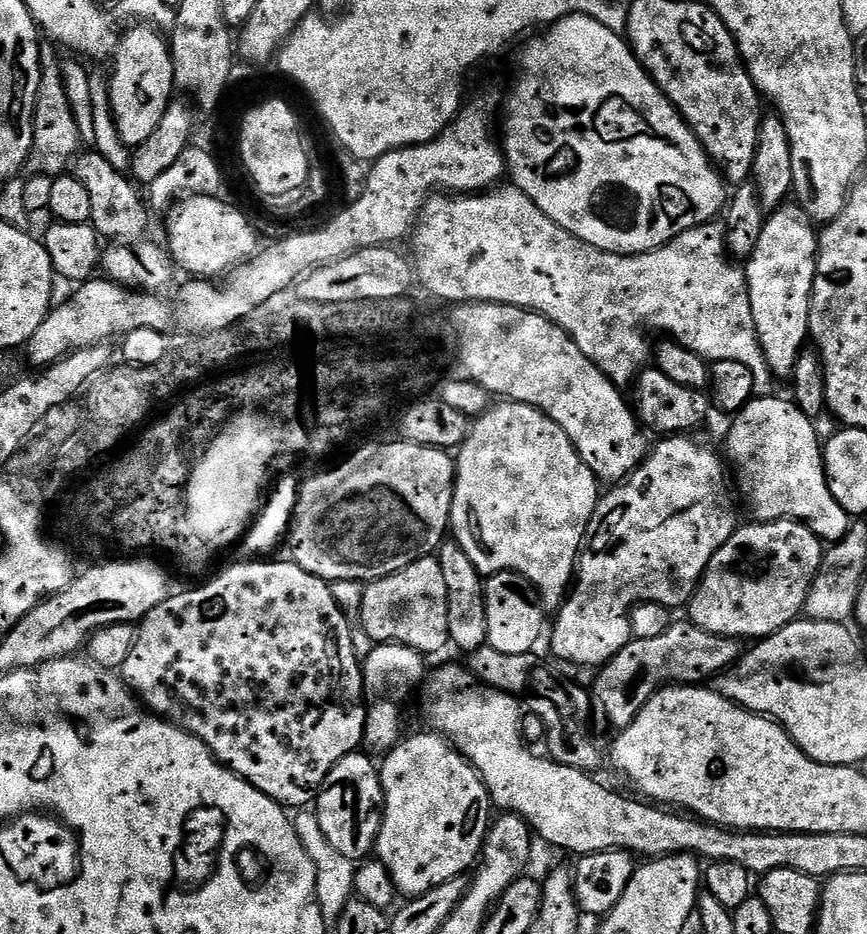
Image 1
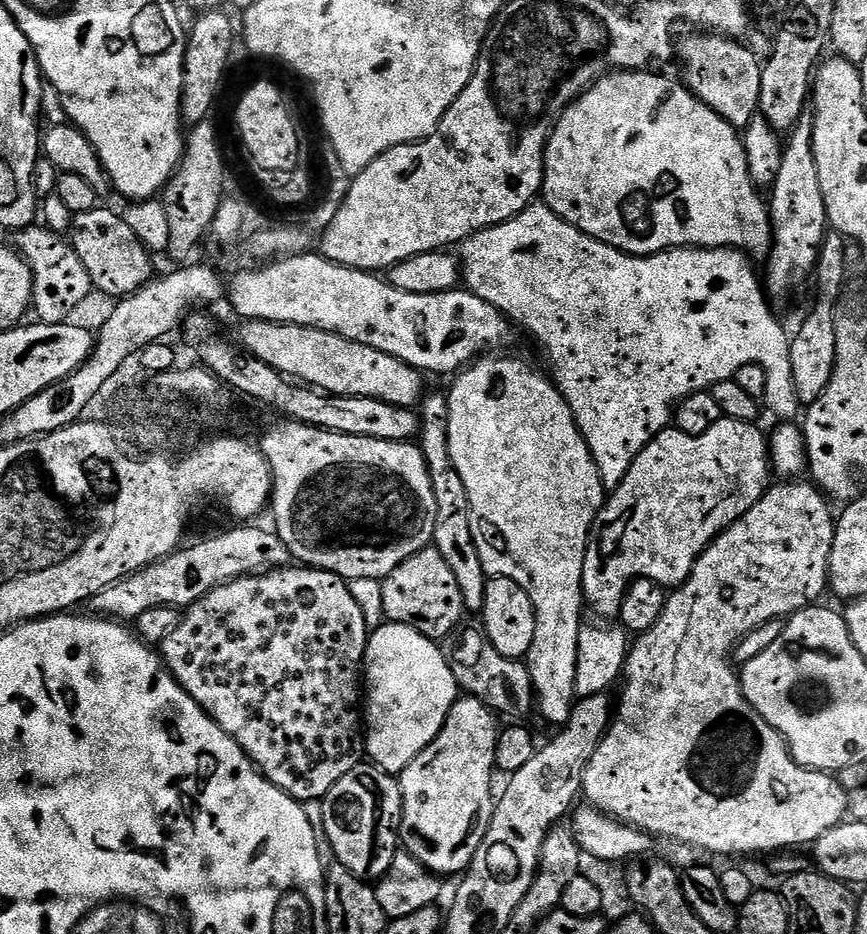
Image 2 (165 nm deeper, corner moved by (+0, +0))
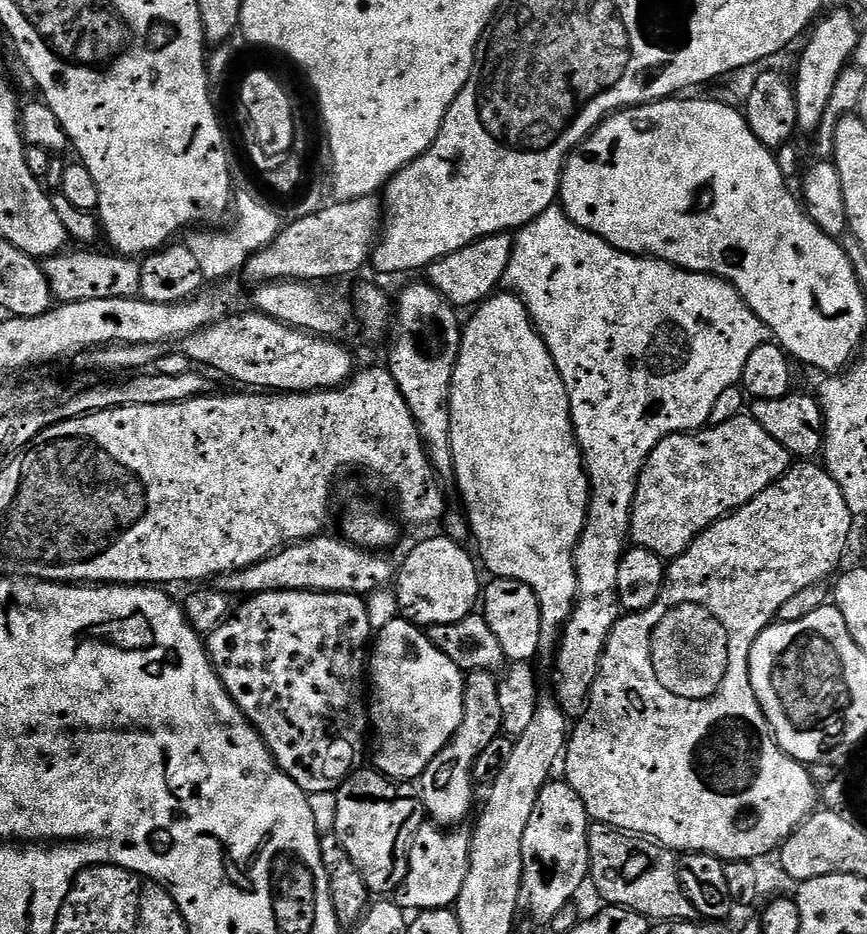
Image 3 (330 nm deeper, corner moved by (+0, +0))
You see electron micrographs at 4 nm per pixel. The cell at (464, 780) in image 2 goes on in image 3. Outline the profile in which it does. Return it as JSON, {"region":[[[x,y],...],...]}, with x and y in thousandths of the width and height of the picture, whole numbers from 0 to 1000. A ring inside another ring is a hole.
{"region":[[[542,719],[535,726],[535,763],[533,774],[514,798],[496,816],[482,836],[482,851],[489,859],[493,877],[504,884],[531,884],[544,865],[544,844],[547,836],[544,822],[554,805],[565,798],[579,781],[579,756],[574,756],[573,725],[566,719]]]}

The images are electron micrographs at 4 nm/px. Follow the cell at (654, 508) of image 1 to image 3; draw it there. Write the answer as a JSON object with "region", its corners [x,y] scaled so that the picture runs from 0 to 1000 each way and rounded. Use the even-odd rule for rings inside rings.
{"region":[[[863,443],[848,445],[845,450],[836,454],[822,454],[811,460],[785,463],[782,467],[770,467],[764,473],[759,473],[757,481],[749,486],[743,495],[743,502],[738,504],[738,511],[734,513],[734,528],[729,534],[729,554],[724,560],[728,581],[735,587],[744,587],[754,593],[759,593],[767,602],[774,602],[780,596],[785,595],[802,580],[809,570],[814,569],[819,562],[840,551],[841,548],[849,548],[856,542],[864,540],[869,533],[882,527],[892,516],[899,514],[909,504],[910,500],[911,489],[909,483],[896,471],[888,469],[888,465],[884,465],[884,460],[879,460],[879,456],[874,456],[874,452]]]}

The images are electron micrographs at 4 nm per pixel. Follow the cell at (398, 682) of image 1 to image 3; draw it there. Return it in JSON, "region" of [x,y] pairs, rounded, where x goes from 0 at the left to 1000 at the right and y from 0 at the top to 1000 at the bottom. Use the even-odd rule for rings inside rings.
{"region":[[[459,662],[454,666],[450,666],[450,670],[439,672],[433,678],[431,688],[427,694],[427,779],[431,788],[434,784],[433,825],[439,827],[442,831],[449,831],[451,835],[463,837],[483,836],[490,824],[496,820],[496,816],[501,816],[501,812],[505,812],[505,807],[520,794],[522,786],[526,785],[528,777],[533,774],[535,726],[536,721],[532,719],[528,713],[524,713],[524,709],[519,709],[519,704],[514,704],[514,700],[510,700],[510,696],[505,696],[505,692],[501,692],[501,687],[496,687],[493,676],[488,671],[476,668],[475,665]]]}

